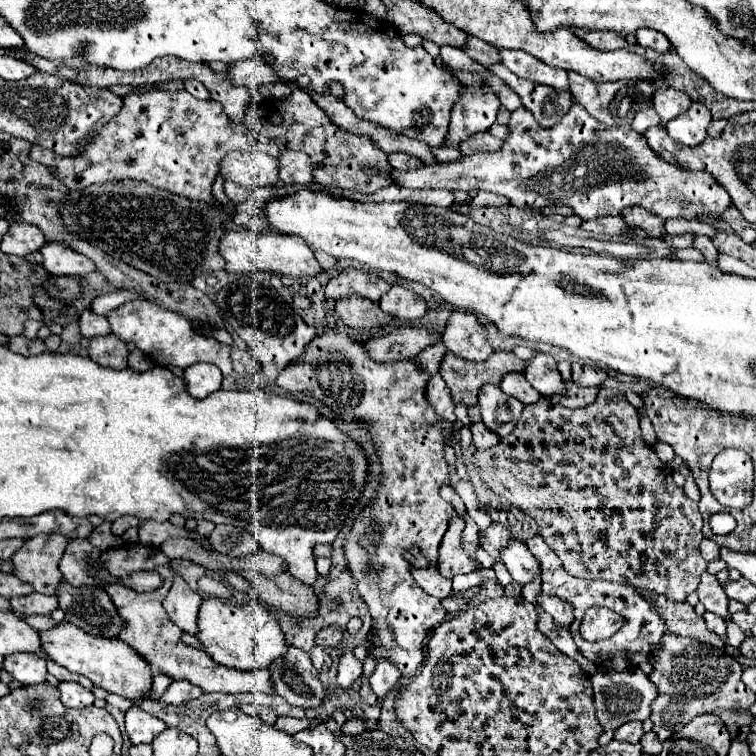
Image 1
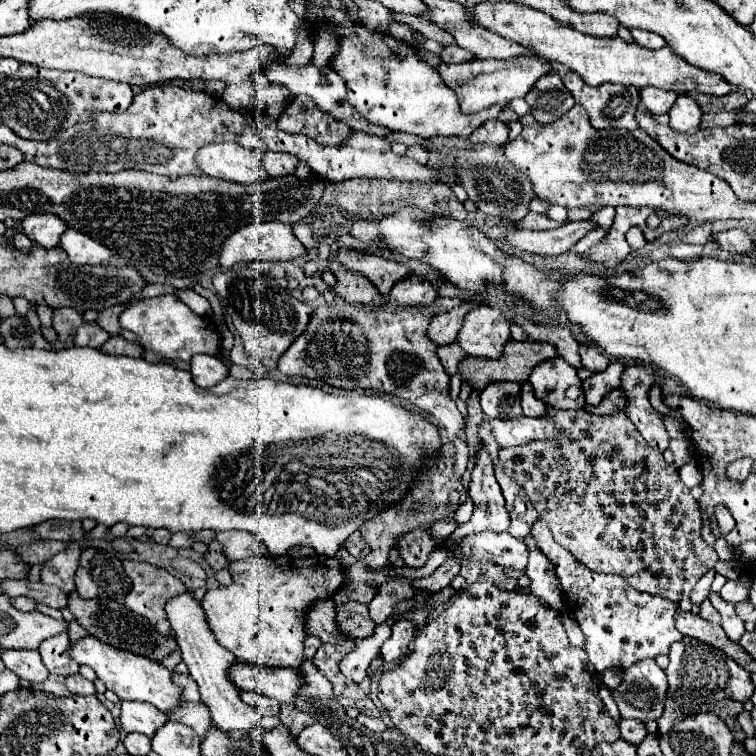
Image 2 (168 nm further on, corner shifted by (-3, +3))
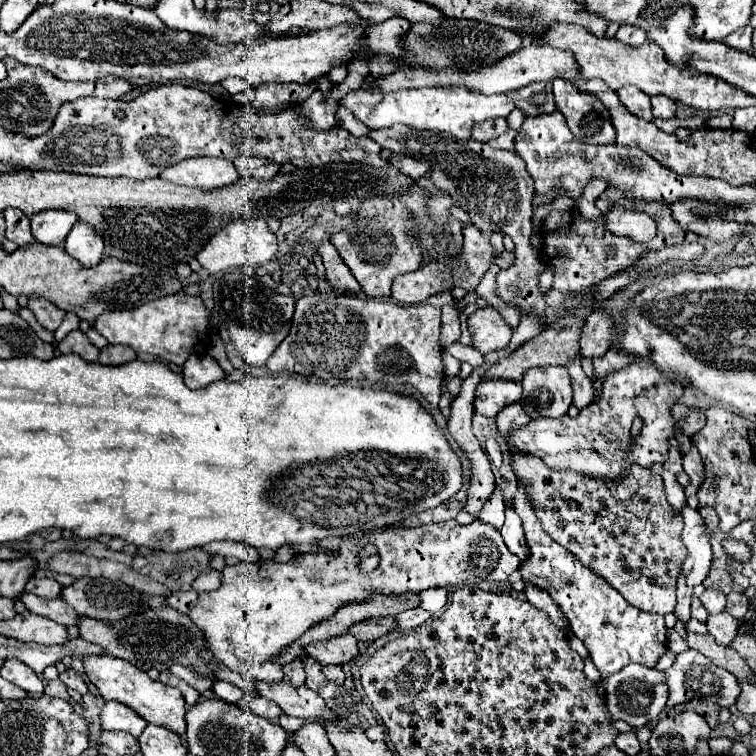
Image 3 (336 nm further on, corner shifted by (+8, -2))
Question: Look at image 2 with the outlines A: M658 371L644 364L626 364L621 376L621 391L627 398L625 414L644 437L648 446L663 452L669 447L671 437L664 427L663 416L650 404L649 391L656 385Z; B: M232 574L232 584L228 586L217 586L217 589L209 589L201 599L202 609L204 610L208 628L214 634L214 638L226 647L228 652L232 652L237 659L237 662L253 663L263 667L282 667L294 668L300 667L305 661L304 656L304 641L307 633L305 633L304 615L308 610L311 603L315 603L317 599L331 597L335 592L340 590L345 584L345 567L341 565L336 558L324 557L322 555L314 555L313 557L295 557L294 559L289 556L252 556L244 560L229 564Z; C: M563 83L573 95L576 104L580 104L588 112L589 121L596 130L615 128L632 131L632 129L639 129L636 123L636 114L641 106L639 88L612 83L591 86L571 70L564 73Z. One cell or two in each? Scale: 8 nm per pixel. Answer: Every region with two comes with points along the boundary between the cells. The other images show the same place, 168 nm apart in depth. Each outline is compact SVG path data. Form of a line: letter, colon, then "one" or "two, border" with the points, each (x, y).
A: one
B: one
C: one

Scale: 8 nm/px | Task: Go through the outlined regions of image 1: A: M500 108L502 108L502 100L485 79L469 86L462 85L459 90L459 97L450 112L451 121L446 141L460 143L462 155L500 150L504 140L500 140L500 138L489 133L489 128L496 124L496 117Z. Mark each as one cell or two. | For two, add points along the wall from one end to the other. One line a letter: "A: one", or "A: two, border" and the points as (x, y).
A: two, border (488, 131), (473, 133), (460, 143)

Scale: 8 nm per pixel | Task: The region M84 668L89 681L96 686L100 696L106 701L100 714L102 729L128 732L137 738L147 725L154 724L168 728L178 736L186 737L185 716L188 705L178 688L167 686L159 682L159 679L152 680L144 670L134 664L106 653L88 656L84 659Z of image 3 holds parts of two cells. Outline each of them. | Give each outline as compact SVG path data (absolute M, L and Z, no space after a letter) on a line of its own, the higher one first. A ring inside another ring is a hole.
M106 653L105 655L88 656L84 659L84 668L89 681L96 686L105 701L121 702L137 712L149 724L163 726L178 736L186 737L185 716L188 712L188 705L178 688L167 686L159 682L159 679L152 680L144 670L137 668L134 664L108 656Z
M106 701L100 715L102 729L128 732L135 738L149 725L137 712L117 701Z

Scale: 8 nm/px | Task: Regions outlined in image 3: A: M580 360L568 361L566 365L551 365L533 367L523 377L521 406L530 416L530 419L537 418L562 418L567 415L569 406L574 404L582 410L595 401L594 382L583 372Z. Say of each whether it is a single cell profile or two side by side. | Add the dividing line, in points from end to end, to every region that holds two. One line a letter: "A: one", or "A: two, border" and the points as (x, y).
A: two, border (566, 365), (571, 384), (572, 403)

